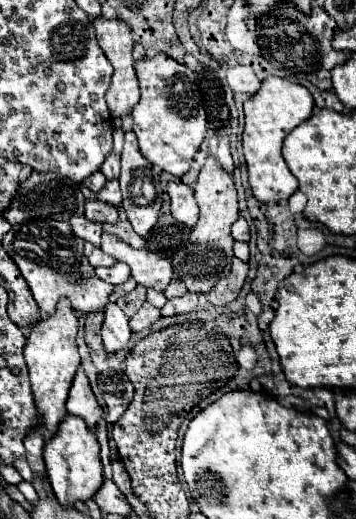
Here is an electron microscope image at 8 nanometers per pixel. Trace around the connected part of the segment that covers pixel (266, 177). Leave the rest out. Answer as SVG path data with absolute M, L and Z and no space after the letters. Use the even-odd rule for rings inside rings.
M270 76L262 82L262 88L244 102L244 114L246 114L246 126L244 126L244 156L248 166L248 182L252 188L252 194L256 200L268 204L268 202L280 202L288 200L298 190L298 180L288 170L280 148L284 138L312 116L314 110L314 98L308 92L308 88L294 84L290 80Z

